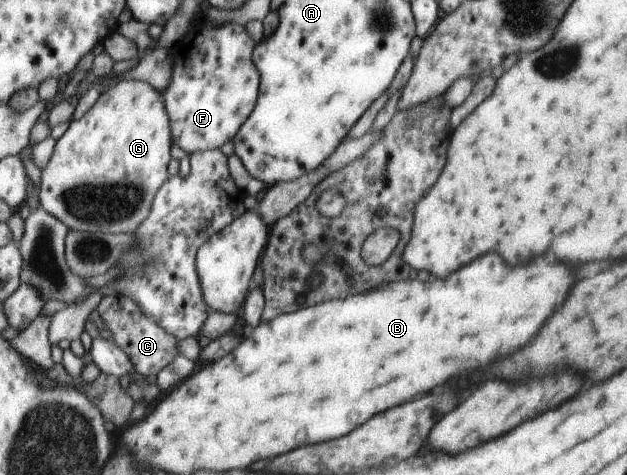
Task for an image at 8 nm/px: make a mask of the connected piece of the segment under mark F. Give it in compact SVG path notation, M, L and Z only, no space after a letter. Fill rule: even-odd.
M205 18L203 20L202 25L192 27L184 35L186 45L190 45L192 49L182 50L182 55L186 53L186 63L194 61L198 65L176 65L172 71L170 85L162 93L164 107L170 119L172 143L176 143L189 156L204 150L220 150L224 143L232 141L252 113L260 93L260 73L252 61L255 43L248 35L246 26L226 22L222 27L210 27L205 23Z

